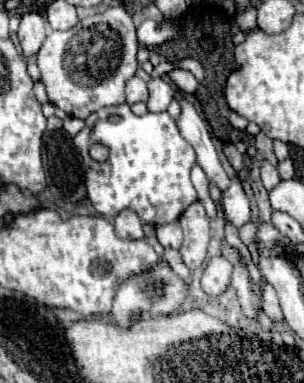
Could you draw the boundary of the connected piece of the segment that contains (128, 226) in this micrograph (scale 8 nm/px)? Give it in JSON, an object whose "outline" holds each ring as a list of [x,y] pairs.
{"outline":[[[121,210],[115,220],[115,234],[119,238],[131,238],[131,240],[141,240],[143,238],[143,228],[139,222],[139,216],[133,210]]]}

